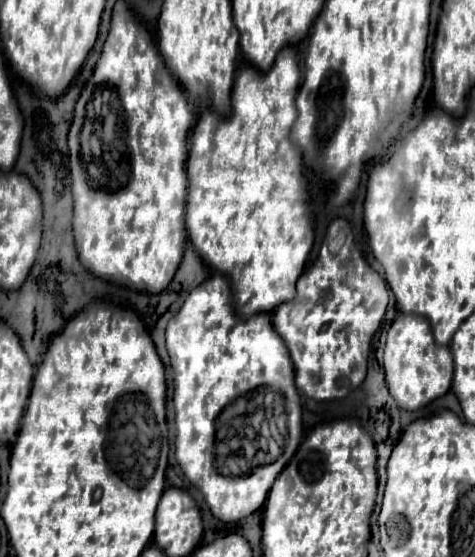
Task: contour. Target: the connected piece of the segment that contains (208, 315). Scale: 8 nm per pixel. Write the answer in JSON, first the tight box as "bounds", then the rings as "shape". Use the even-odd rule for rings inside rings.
{"bounds":[167,274,301,522],"shape":[[[215,274],[193,288],[179,312],[167,326],[167,352],[173,368],[175,404],[175,458],[185,478],[201,490],[215,518],[239,522],[257,512],[279,476],[301,444],[301,398],[295,388],[293,362],[281,336],[277,336],[271,314],[241,318],[233,310],[231,284]]]}

